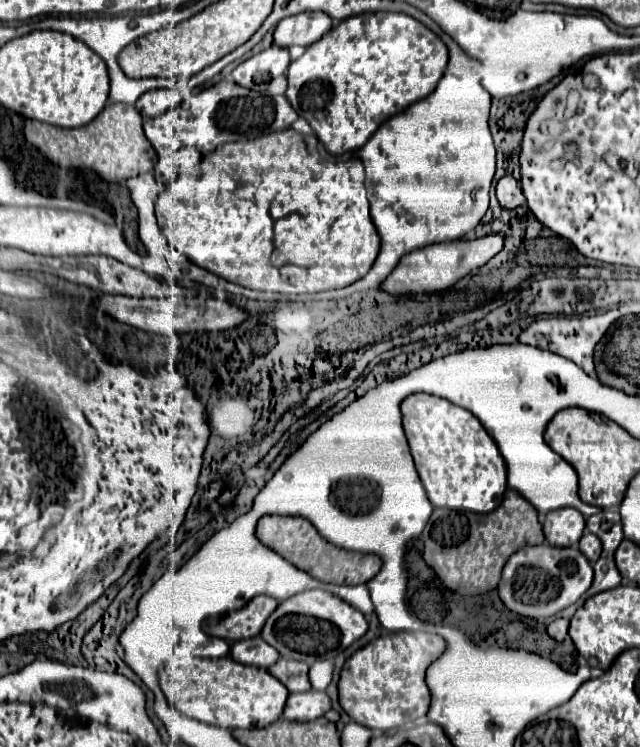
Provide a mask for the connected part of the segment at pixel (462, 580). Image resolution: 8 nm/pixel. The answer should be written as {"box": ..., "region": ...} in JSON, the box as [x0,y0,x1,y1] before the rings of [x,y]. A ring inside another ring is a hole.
{"box":[422,489,544,595],"region":[[[508,489],[504,501],[492,513],[470,513],[434,509],[422,533],[424,561],[436,571],[442,583],[460,595],[482,595],[496,589],[504,563],[526,545],[544,543],[538,511],[518,491]]]}

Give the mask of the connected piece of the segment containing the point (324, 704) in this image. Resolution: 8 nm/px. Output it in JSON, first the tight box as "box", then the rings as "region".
{"box":[284,691,332,721],"region":[[[306,691],[306,693],[292,693],[284,707],[284,717],[290,721],[312,721],[324,717],[332,709],[330,697],[322,691]]]}

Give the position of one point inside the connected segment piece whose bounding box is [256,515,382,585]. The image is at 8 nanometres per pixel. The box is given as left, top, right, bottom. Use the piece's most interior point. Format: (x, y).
(292, 537)

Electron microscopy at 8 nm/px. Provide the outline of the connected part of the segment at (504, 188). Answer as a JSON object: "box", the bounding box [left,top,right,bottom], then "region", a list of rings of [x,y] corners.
{"box":[496,175,526,211],"region":[[[506,175],[506,177],[502,177],[498,181],[498,185],[496,185],[496,197],[498,197],[500,205],[504,209],[508,209],[508,211],[514,211],[514,209],[518,209],[518,207],[522,207],[526,203],[524,195],[520,191],[518,181],[514,177],[510,177],[510,175]]]}

